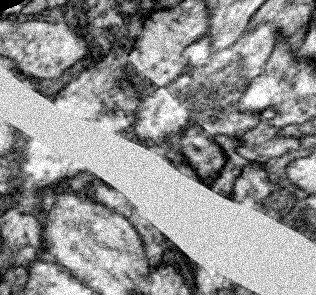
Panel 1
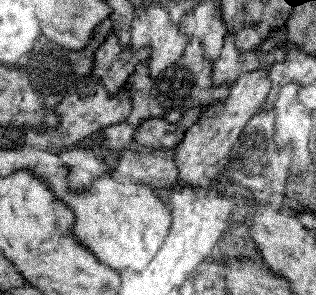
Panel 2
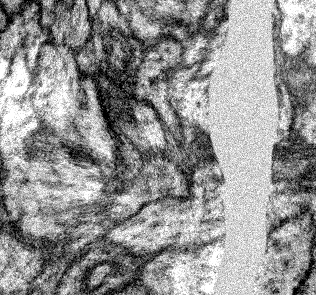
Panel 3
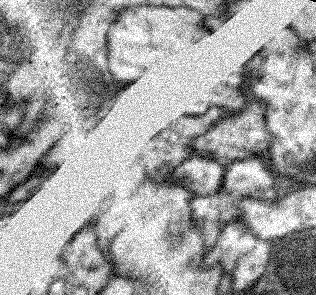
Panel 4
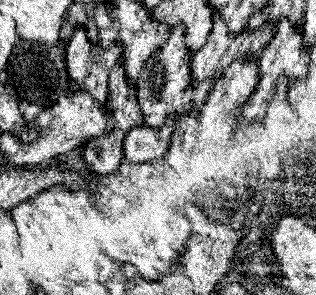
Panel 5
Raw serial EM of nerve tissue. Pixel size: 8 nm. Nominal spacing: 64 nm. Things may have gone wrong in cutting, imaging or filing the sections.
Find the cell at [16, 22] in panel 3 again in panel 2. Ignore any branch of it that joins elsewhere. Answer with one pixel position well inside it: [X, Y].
[299, 69]

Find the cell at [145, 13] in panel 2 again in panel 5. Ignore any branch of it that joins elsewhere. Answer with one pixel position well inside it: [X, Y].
[124, 20]

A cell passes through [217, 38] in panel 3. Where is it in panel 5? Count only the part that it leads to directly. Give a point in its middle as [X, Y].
[86, 66]

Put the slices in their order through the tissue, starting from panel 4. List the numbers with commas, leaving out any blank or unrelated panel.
4, 5, 2, 1, 3

